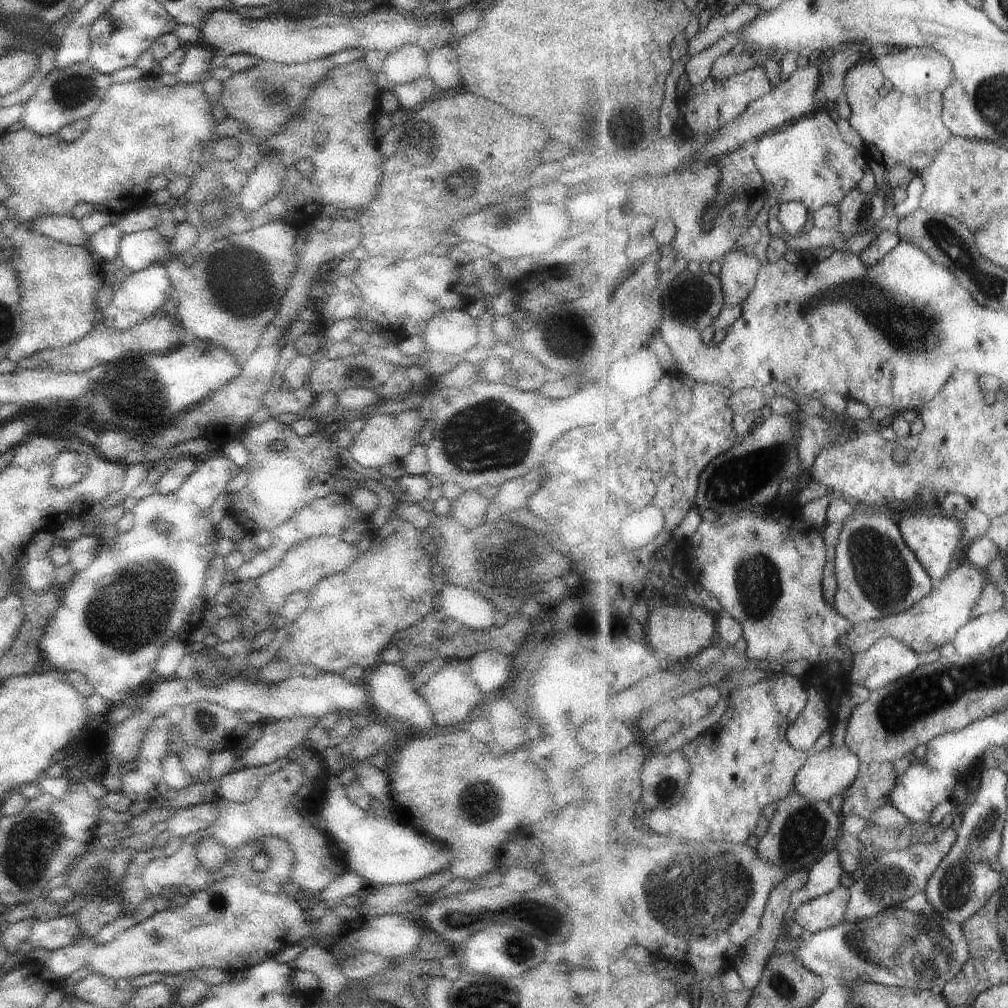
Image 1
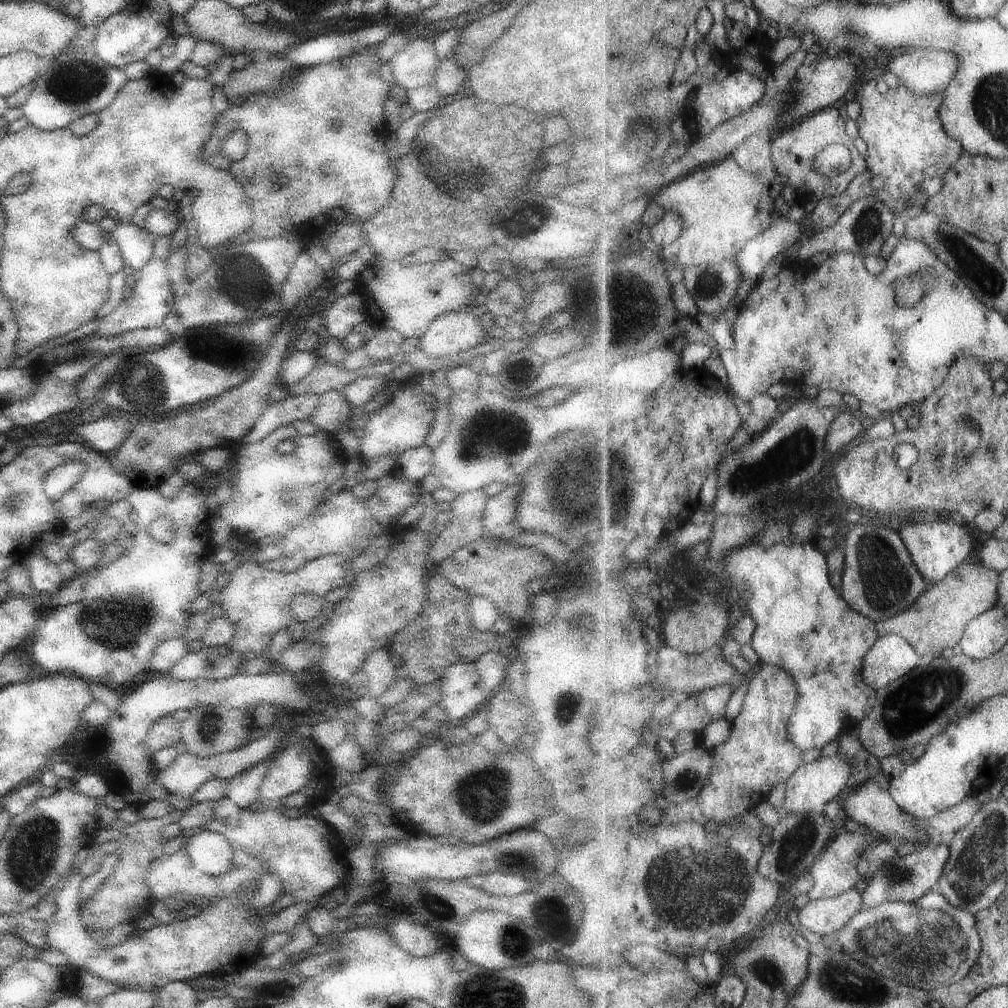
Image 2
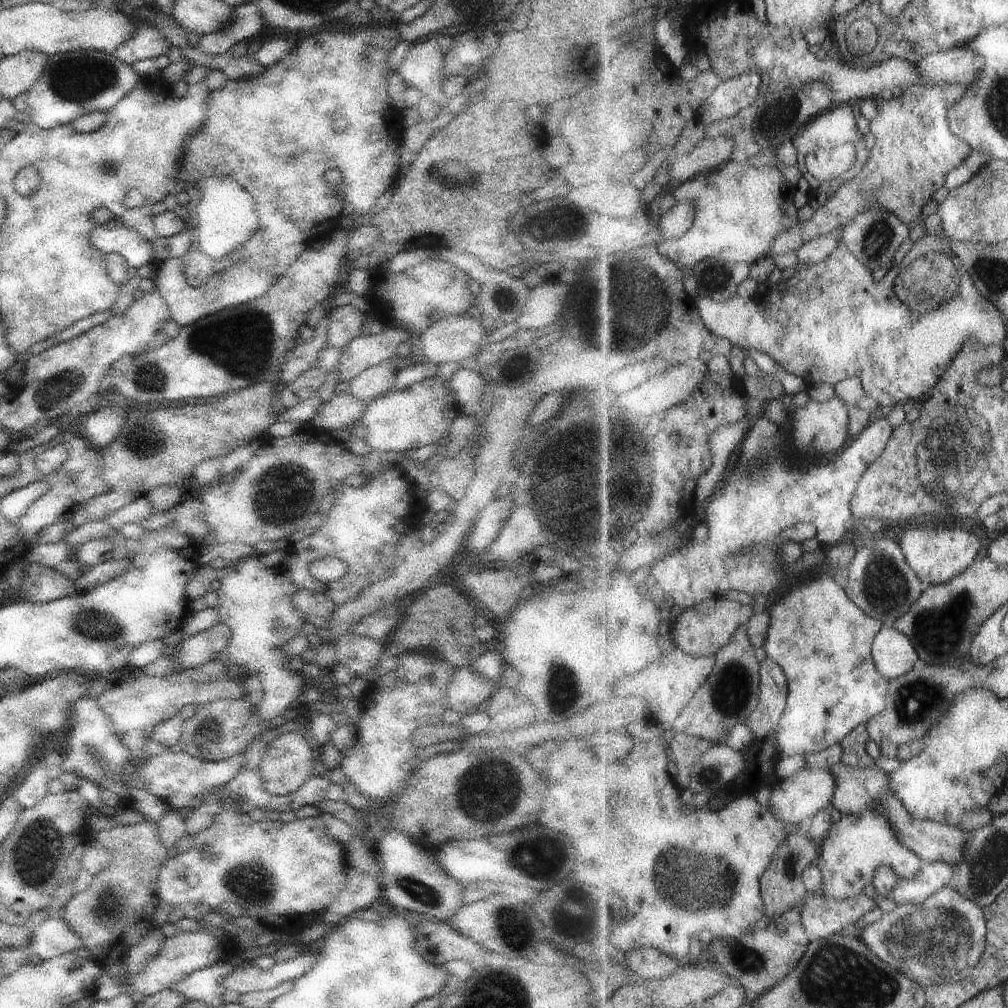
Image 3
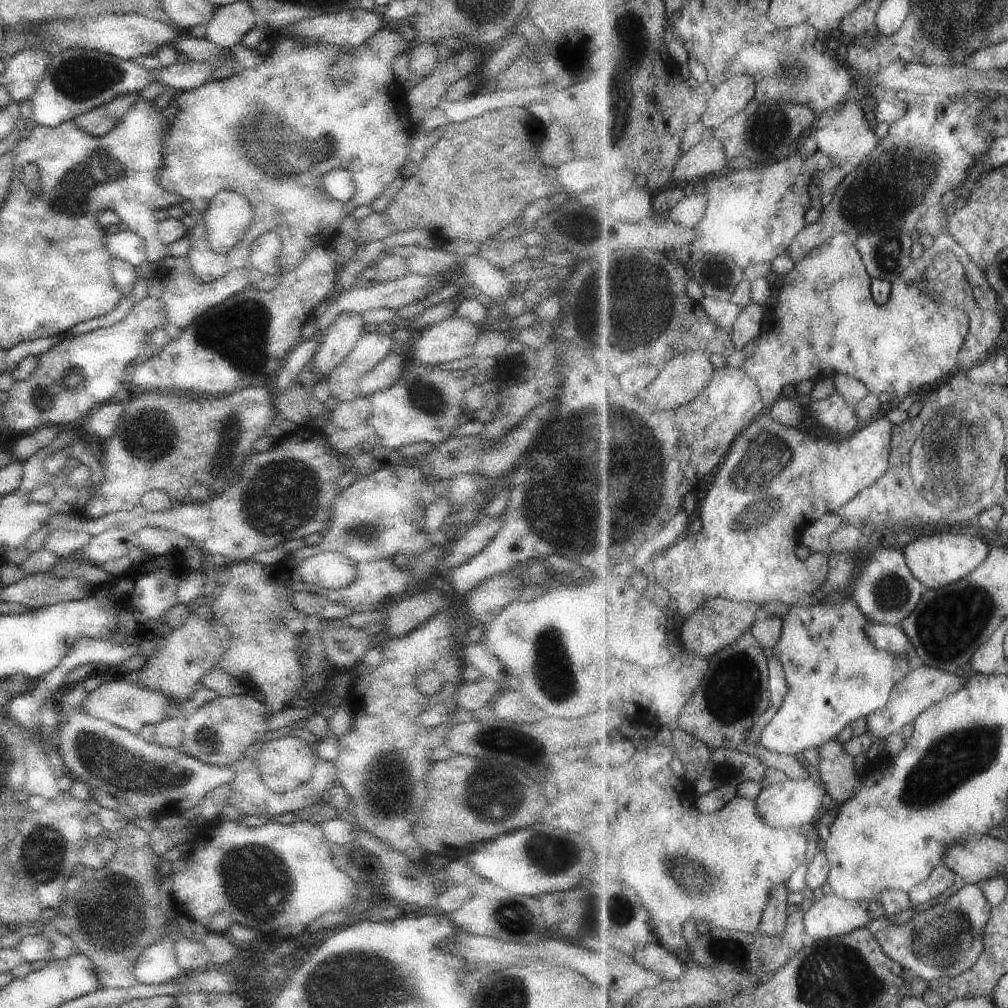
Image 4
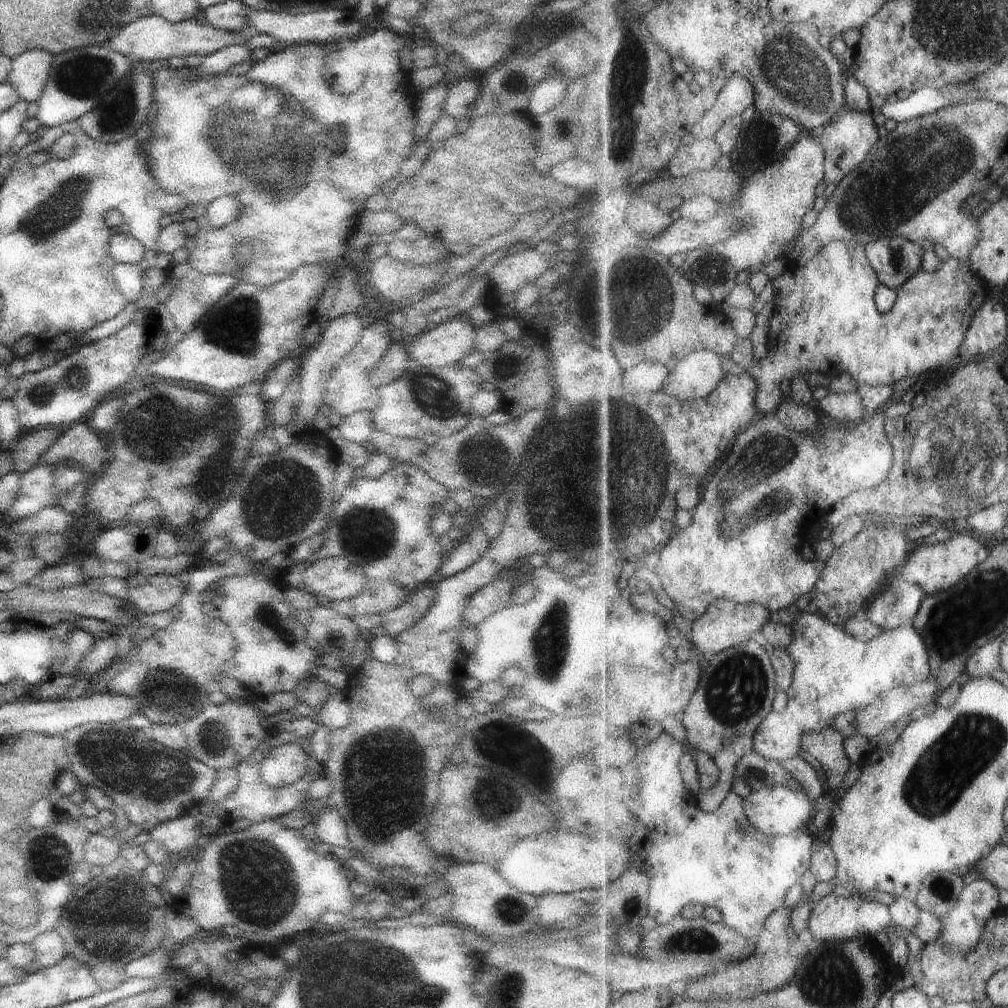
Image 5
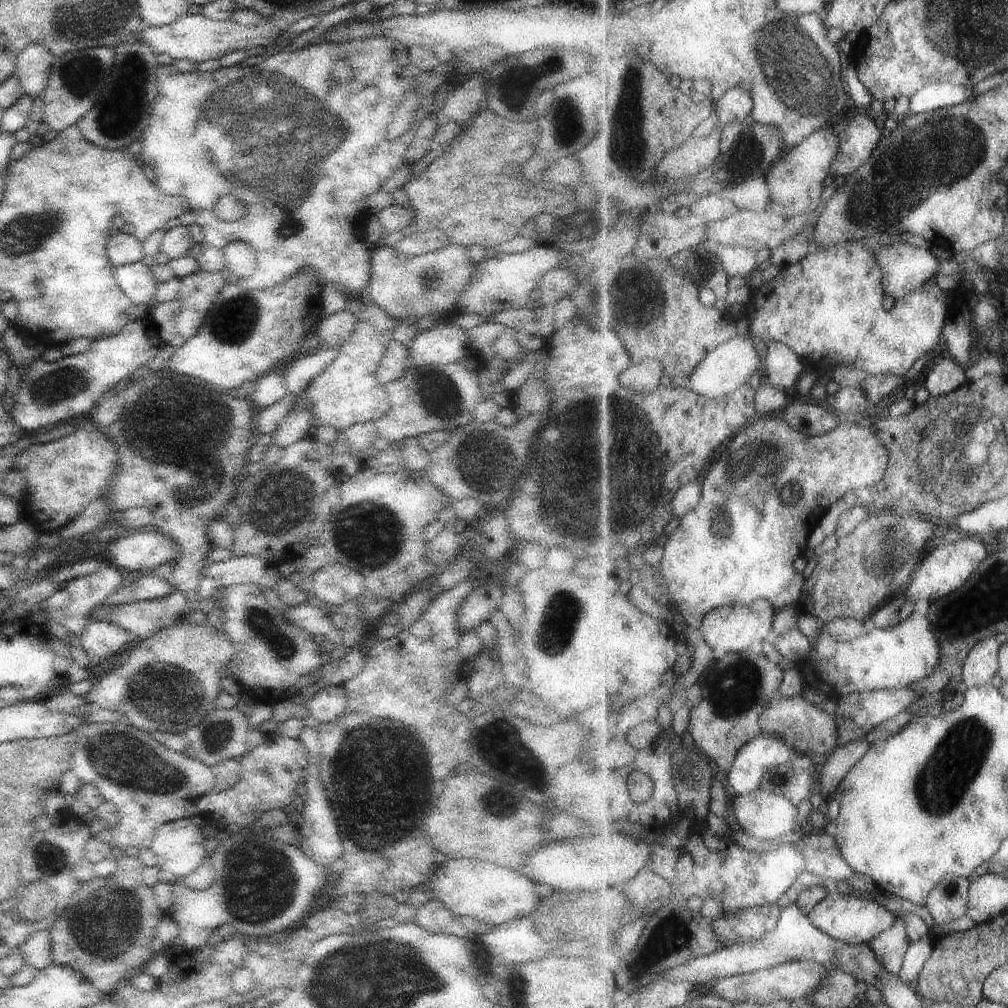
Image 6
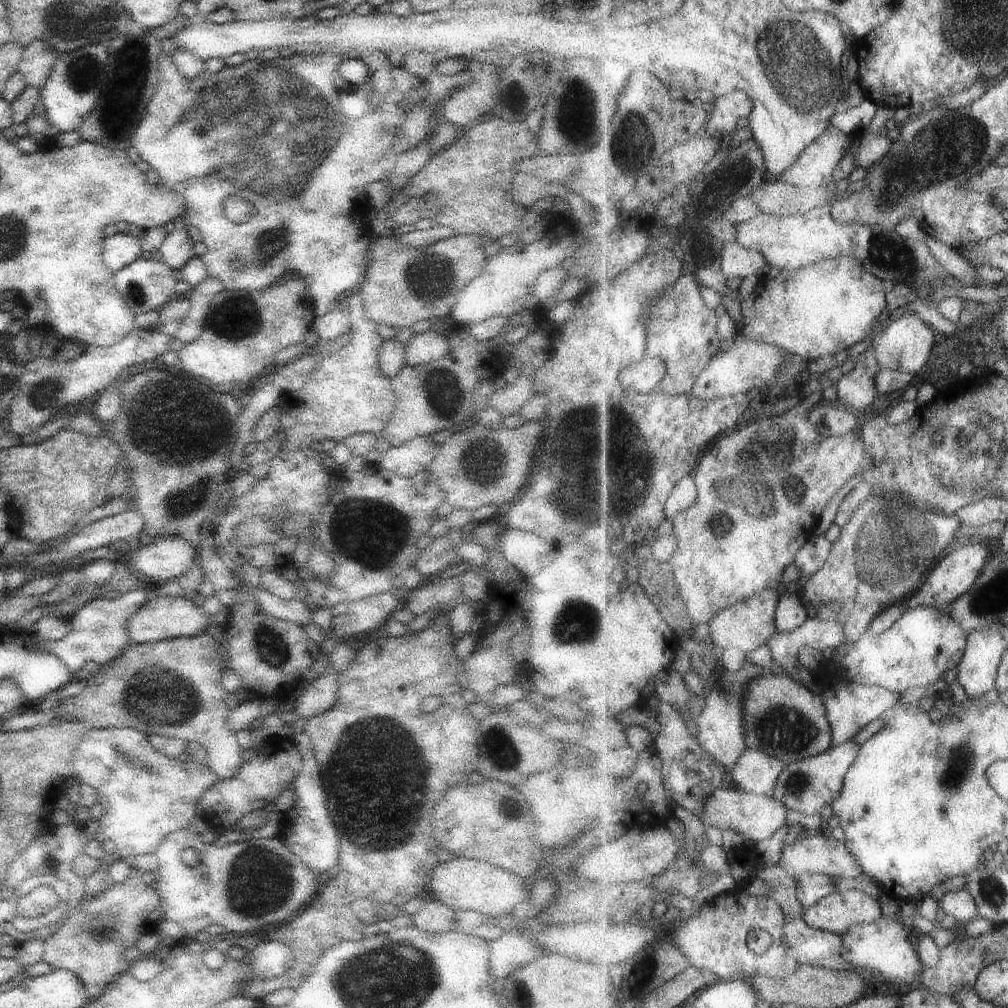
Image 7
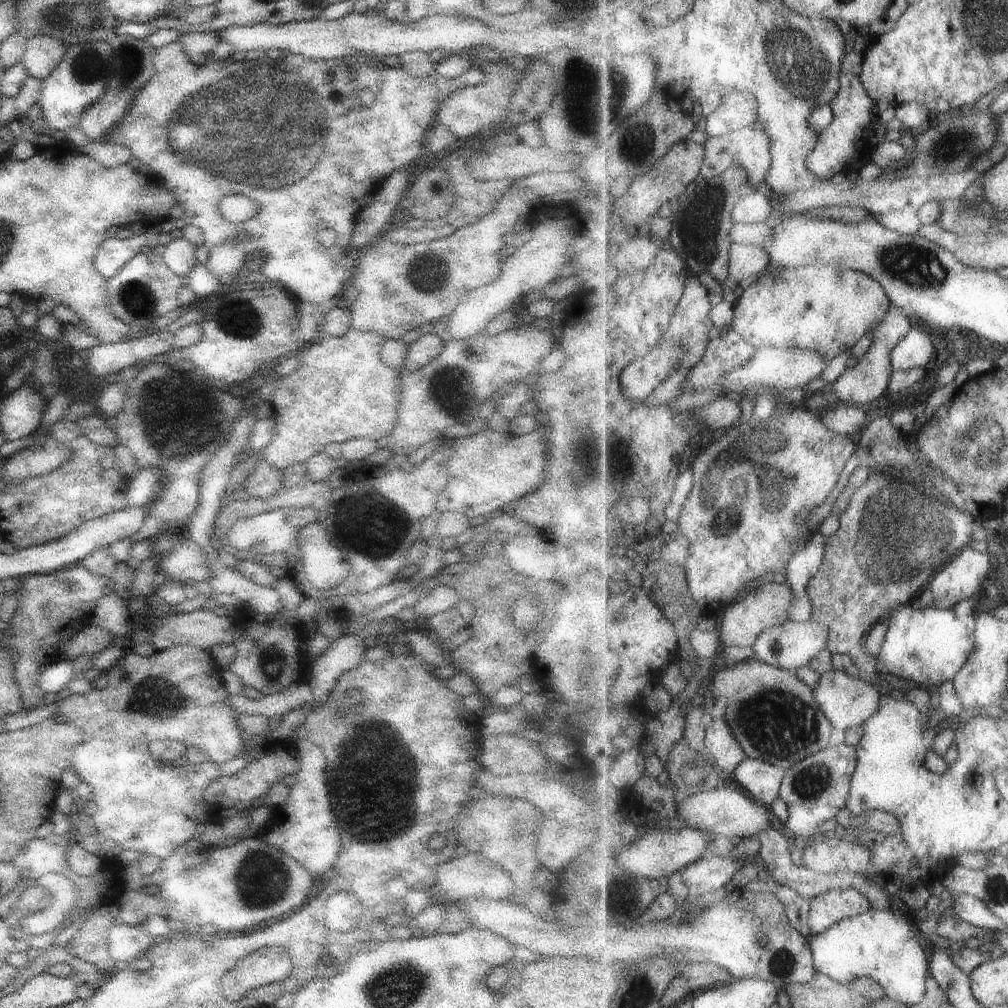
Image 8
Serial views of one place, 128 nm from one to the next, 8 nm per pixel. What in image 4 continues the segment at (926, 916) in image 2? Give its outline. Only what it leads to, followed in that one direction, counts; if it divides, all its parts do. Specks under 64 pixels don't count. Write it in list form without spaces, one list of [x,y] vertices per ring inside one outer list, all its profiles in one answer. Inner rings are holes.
[[[966,883],[945,902],[918,912],[905,924],[881,930],[874,936],[888,958],[932,984],[944,977],[960,976],[977,963],[984,952],[983,930],[991,919],[992,908],[977,883]]]

